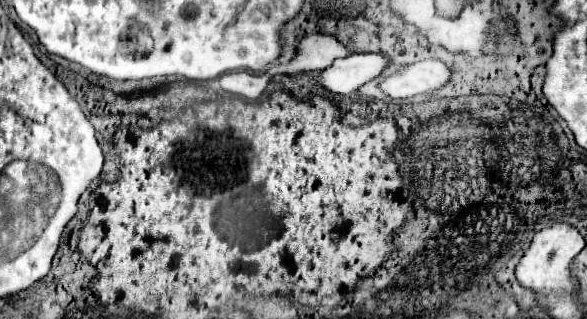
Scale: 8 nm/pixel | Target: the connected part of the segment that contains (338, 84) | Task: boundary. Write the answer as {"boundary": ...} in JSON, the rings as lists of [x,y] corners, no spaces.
{"boundary":[[[352,54],[350,58],[336,60],[330,68],[320,72],[318,82],[324,84],[332,94],[348,96],[358,92],[364,84],[378,78],[390,58],[384,54]]]}

